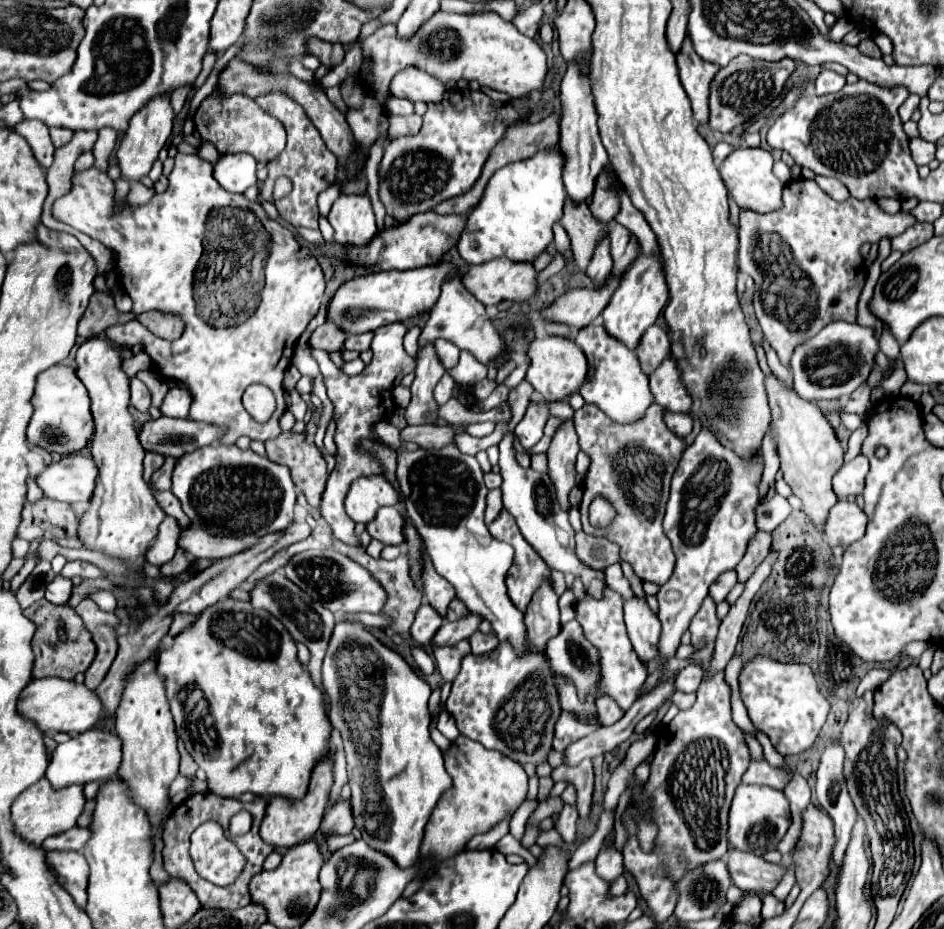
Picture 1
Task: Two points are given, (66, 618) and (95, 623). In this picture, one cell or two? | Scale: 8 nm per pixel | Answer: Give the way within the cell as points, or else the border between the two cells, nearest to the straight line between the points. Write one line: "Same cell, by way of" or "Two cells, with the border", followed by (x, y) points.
Two cells, with the border (75, 609), (76, 614), (83, 620), (86, 630), (91, 634), (92, 640), (96, 645), (96, 657), (85, 673)

